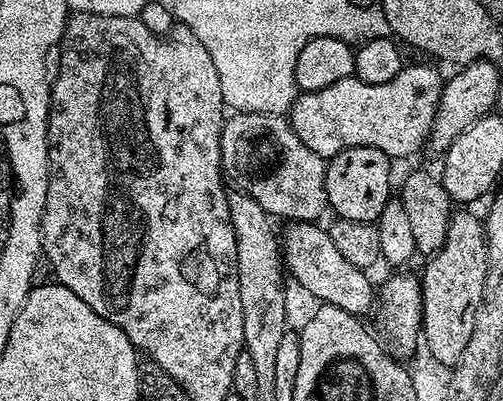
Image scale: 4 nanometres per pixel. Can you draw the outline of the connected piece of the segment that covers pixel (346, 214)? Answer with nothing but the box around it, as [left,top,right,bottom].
[324,147,394,223]

